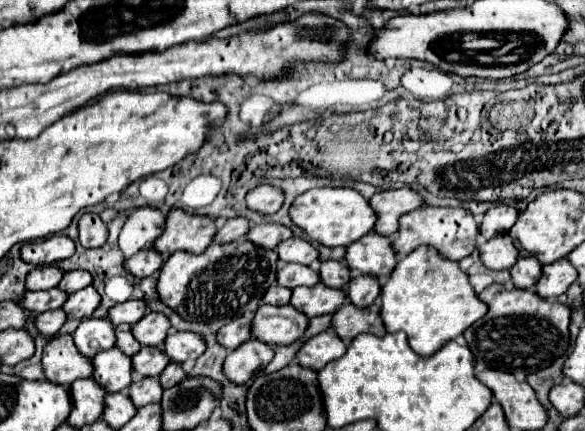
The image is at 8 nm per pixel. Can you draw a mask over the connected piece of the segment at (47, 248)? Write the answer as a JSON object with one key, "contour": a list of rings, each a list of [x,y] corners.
{"contour":[[[63,234],[51,236],[45,242],[31,242],[31,244],[21,246],[21,258],[25,262],[37,264],[37,266],[65,260],[65,258],[73,256],[73,252],[75,252],[73,240]]]}

